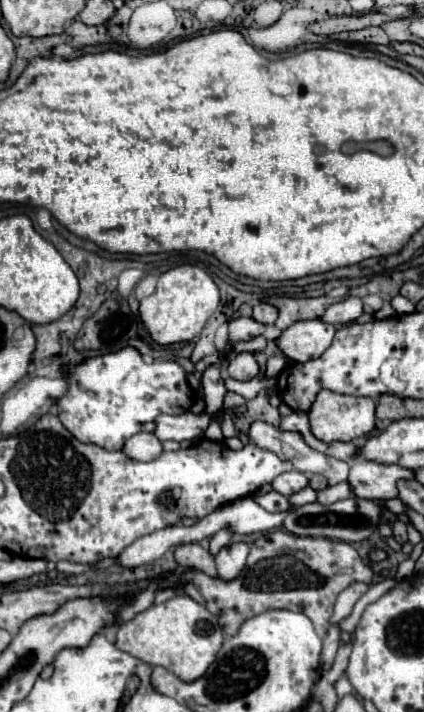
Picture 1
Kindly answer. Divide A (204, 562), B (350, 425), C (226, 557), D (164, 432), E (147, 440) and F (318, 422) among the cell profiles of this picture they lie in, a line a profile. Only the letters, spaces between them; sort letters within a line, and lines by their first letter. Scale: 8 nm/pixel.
A
B F
C
D
E

